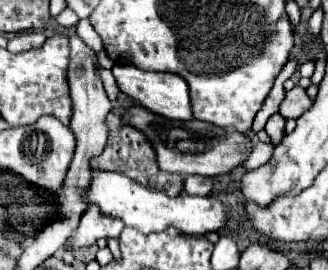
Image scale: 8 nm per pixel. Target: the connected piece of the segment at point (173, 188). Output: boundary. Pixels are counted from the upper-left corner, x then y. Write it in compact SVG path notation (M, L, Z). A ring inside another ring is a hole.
M112 110L108 114L108 126L110 126L110 138L108 138L108 146L104 148L104 152L96 158L92 158L92 168L94 170L110 170L110 172L120 172L126 174L128 178L140 182L142 186L154 188L154 190L166 190L168 196L176 196L182 190L182 182L184 178L178 174L170 174L170 172L162 172L158 168L156 162L156 154L154 148L150 146L150 142L146 140L146 136L140 130L134 130L134 126L130 128L130 124L126 124L120 116L118 110Z

